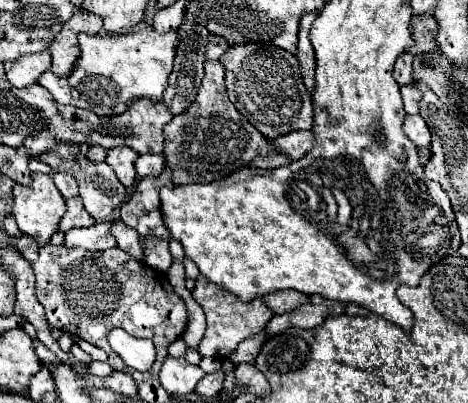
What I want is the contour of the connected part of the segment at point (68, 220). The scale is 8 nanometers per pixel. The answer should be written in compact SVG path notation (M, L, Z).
M76 197L76 199L66 201L66 215L62 217L58 225L58 231L66 233L68 229L74 229L74 227L92 227L94 223L96 221L90 219L90 215L86 215L86 209L82 207L80 197Z

